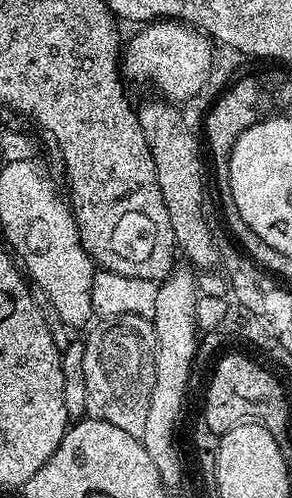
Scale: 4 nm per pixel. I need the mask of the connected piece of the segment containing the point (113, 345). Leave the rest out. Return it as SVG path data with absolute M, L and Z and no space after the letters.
M123 314L97 321L88 332L88 338L83 339L82 358L87 417L114 424L114 428L122 428L122 432L143 439L146 416L150 412L150 392L154 392L156 363L156 333L151 321L142 316Z

